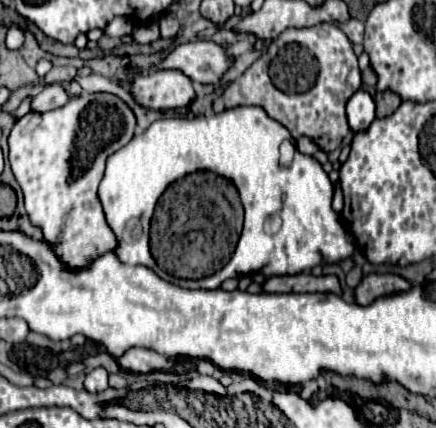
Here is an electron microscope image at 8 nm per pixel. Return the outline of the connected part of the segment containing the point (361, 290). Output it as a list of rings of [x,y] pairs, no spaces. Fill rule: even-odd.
[[[370,273],[360,281],[354,297],[356,297],[356,303],[370,305],[370,301],[376,301],[378,297],[388,297],[390,293],[402,293],[406,289],[410,289],[410,283],[400,275]]]

